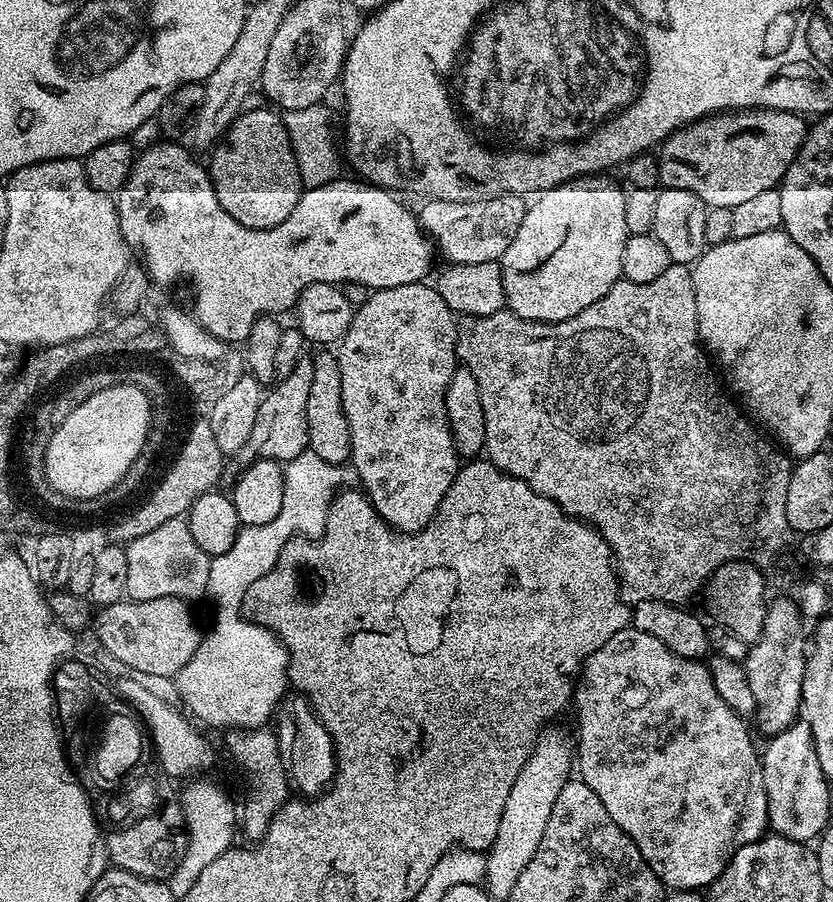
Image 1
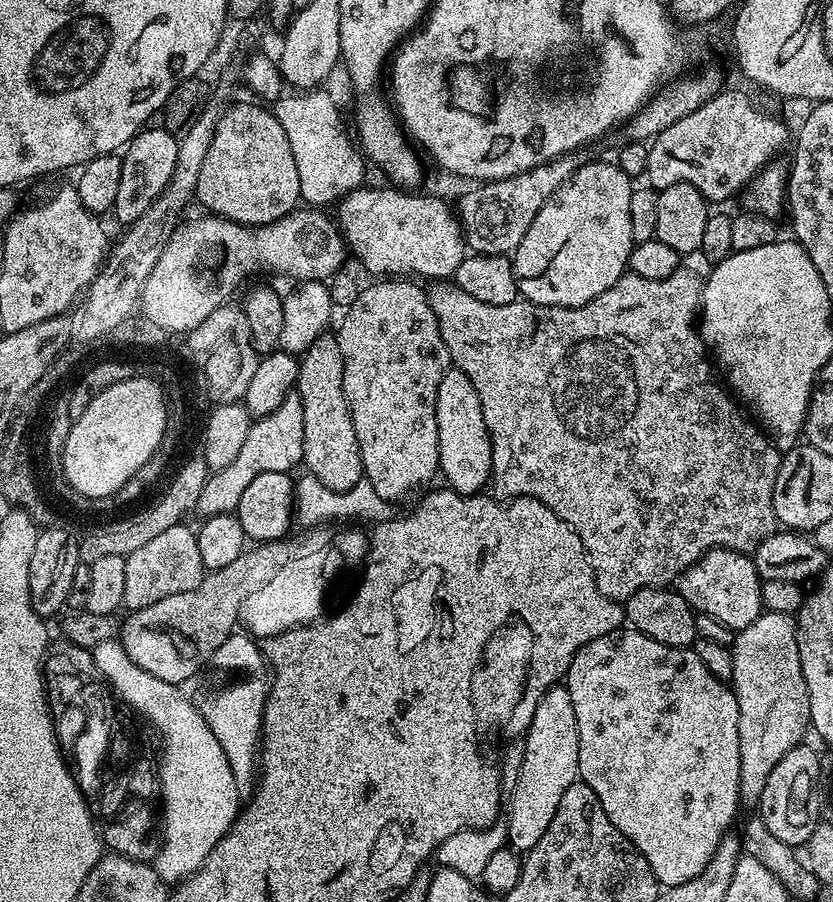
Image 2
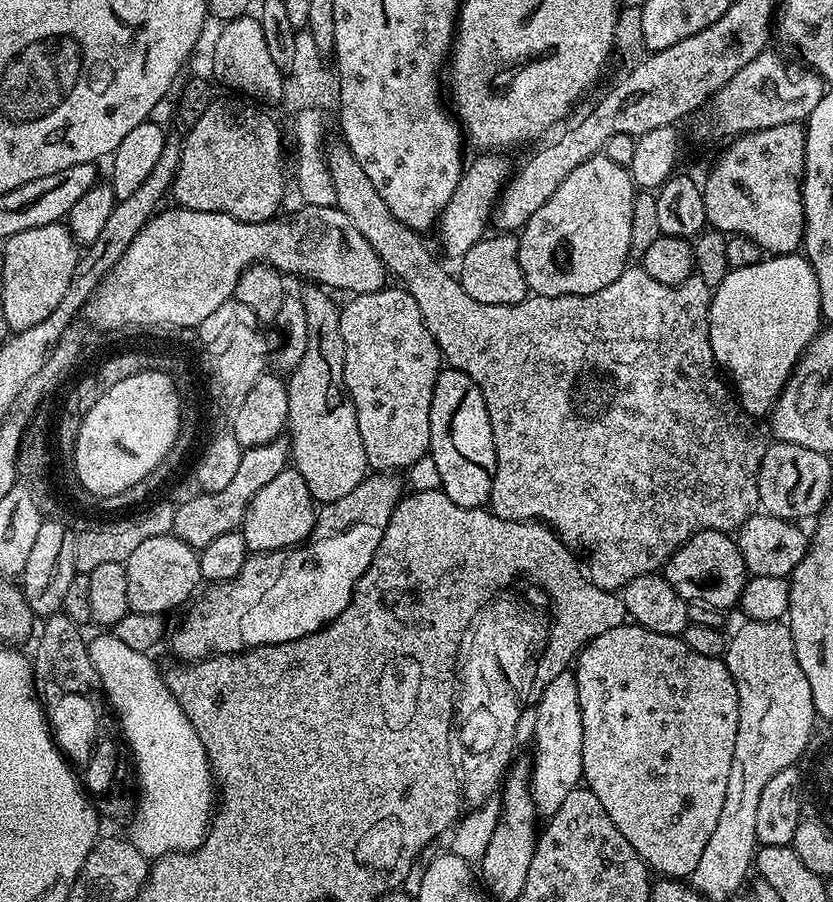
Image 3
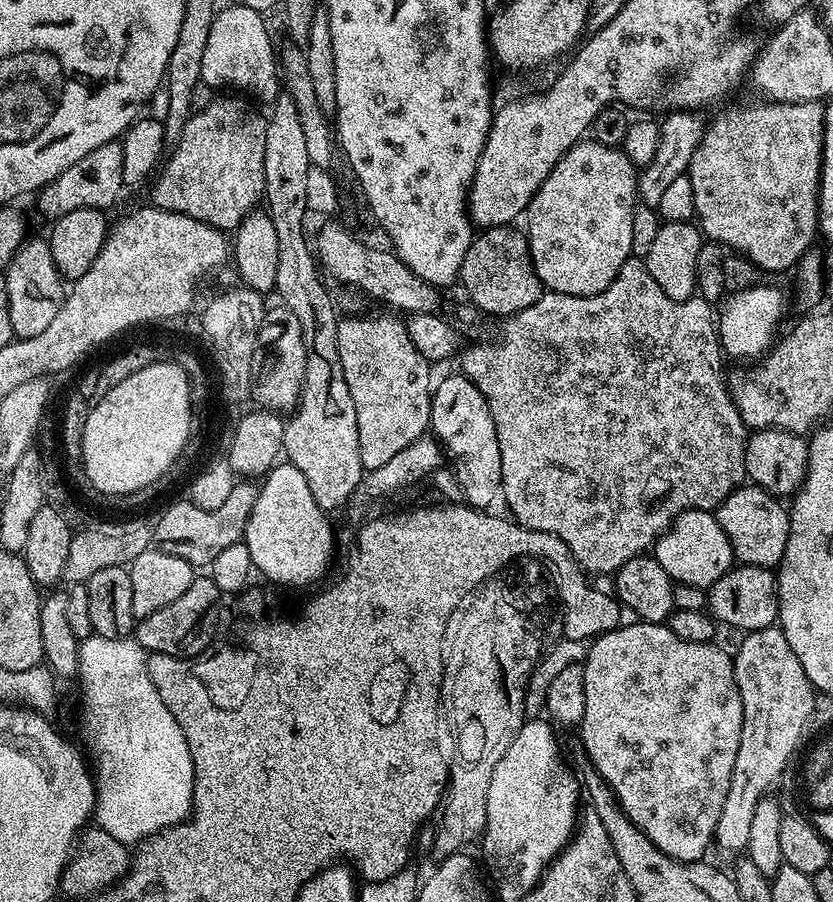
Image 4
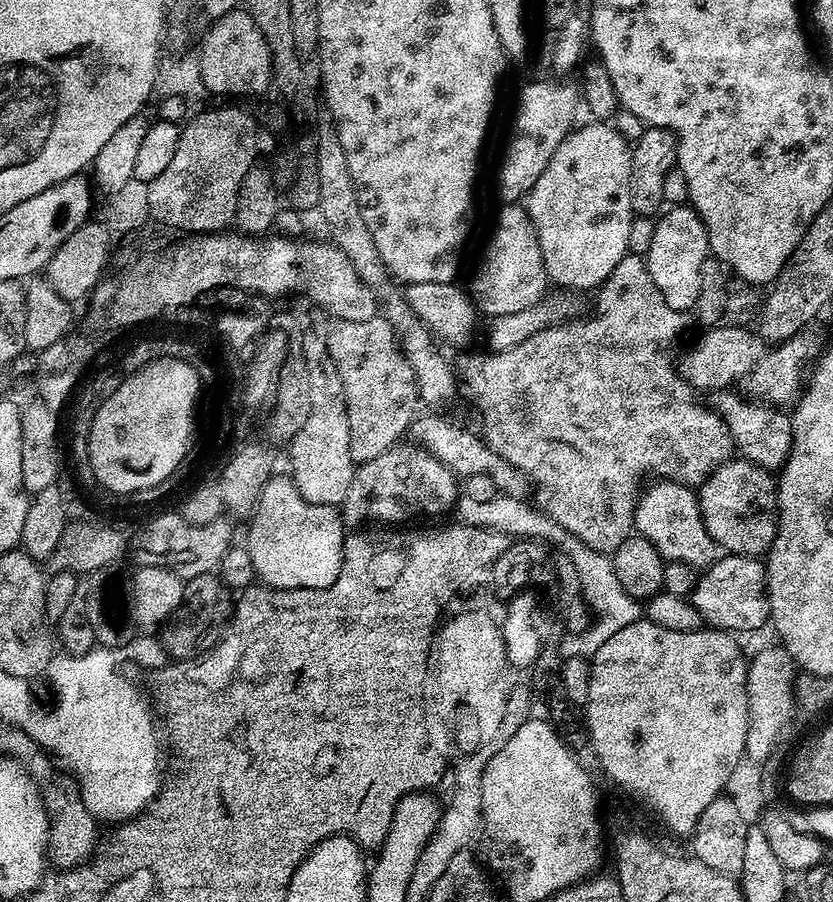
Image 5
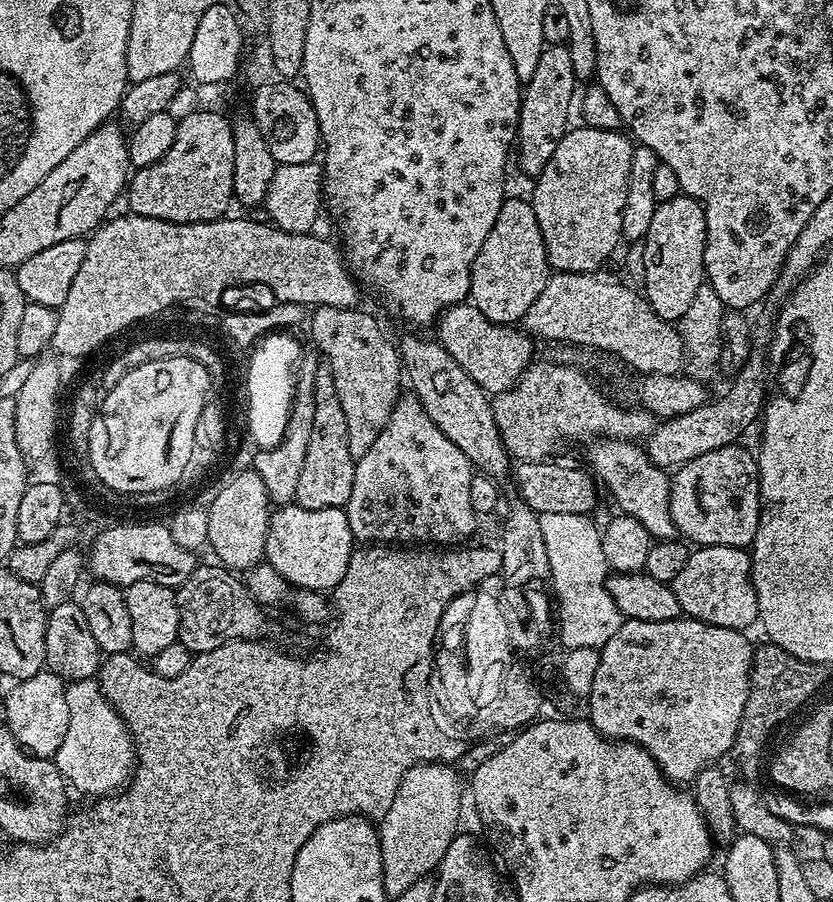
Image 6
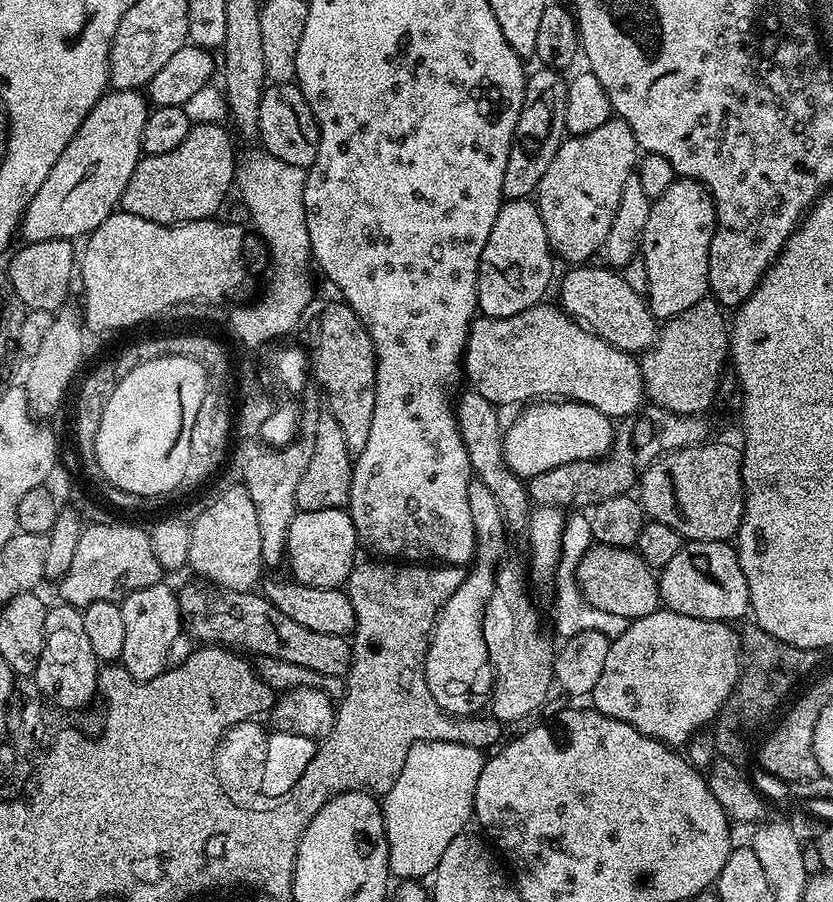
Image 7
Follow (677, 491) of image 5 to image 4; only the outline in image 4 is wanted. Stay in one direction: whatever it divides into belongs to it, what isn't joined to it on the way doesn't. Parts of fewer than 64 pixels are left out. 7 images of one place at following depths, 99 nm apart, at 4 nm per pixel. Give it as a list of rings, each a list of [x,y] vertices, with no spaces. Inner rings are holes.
[[[691,508],[678,514],[667,532],[656,539],[654,555],[673,582],[698,586],[705,590],[711,588],[714,582],[718,582],[718,578],[722,578],[722,574],[726,574],[734,566],[732,547],[726,530],[722,530],[711,511],[703,508]]]

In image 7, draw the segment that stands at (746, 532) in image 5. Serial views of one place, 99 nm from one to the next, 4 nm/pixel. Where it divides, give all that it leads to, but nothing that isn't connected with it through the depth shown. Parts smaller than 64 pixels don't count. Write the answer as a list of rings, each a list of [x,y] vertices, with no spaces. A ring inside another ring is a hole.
[[[705,442],[680,448],[653,461],[638,481],[645,517],[674,529],[685,541],[731,541],[744,517],[744,458],[732,444]]]

